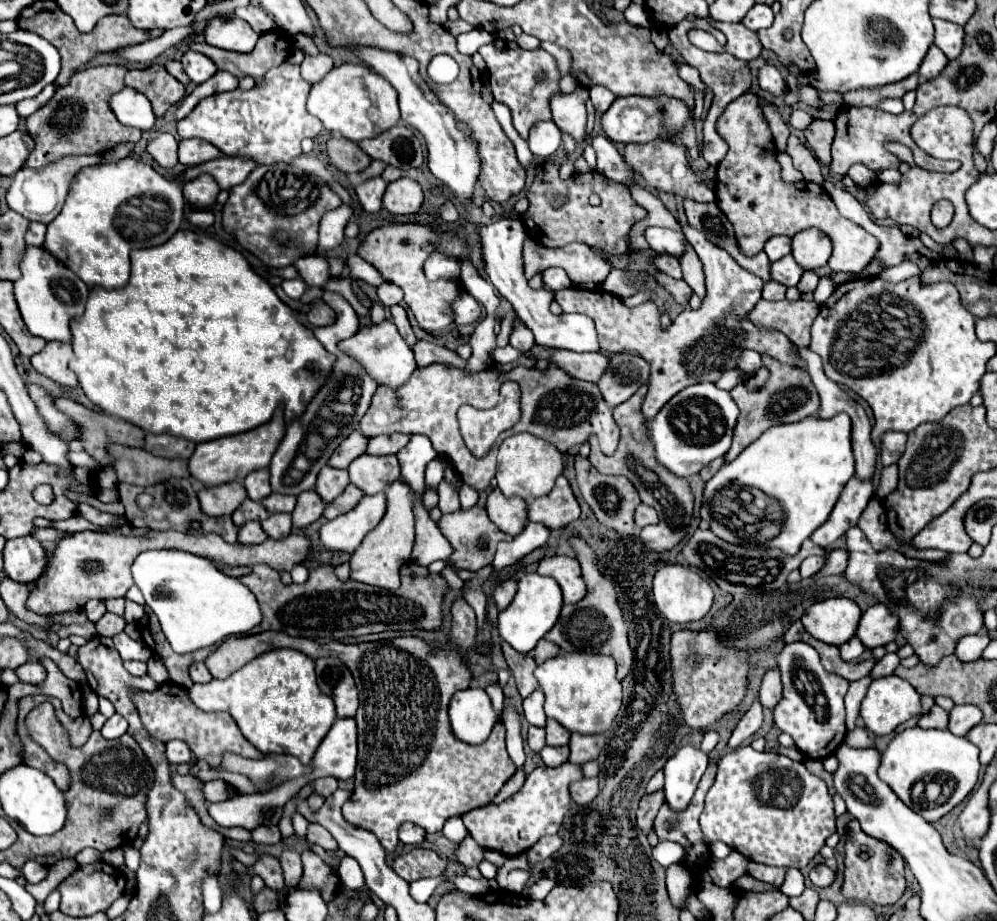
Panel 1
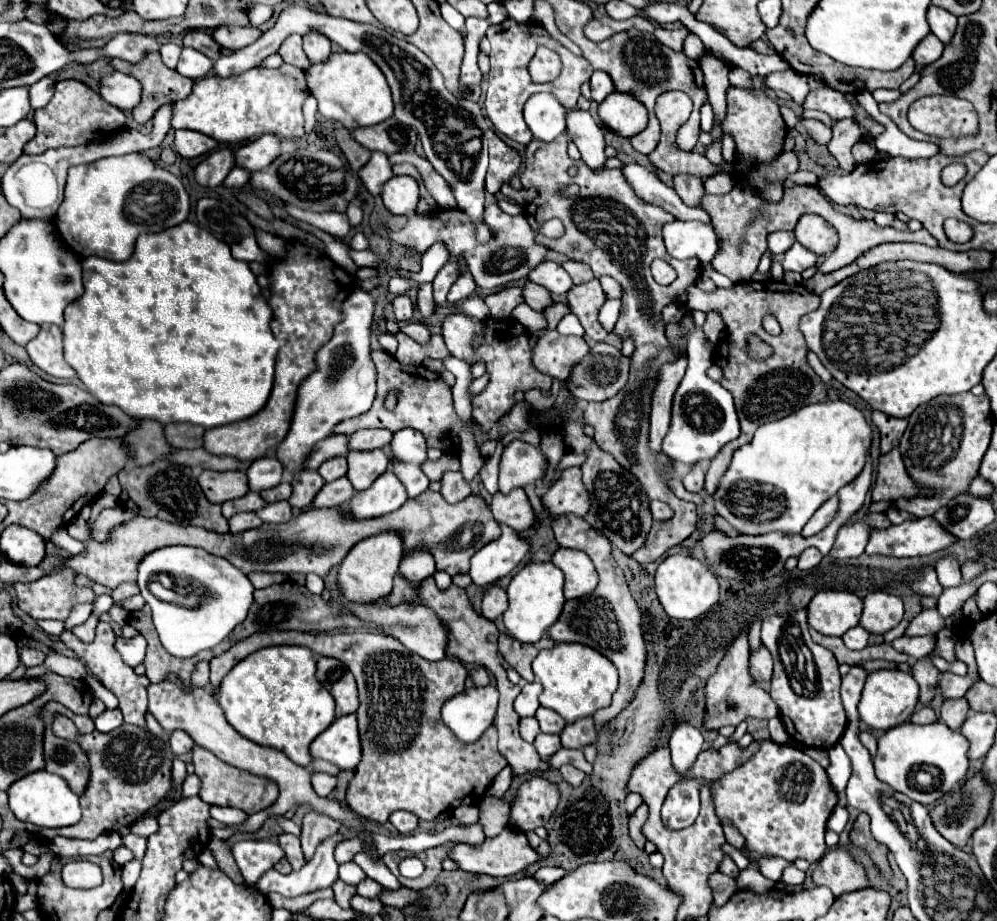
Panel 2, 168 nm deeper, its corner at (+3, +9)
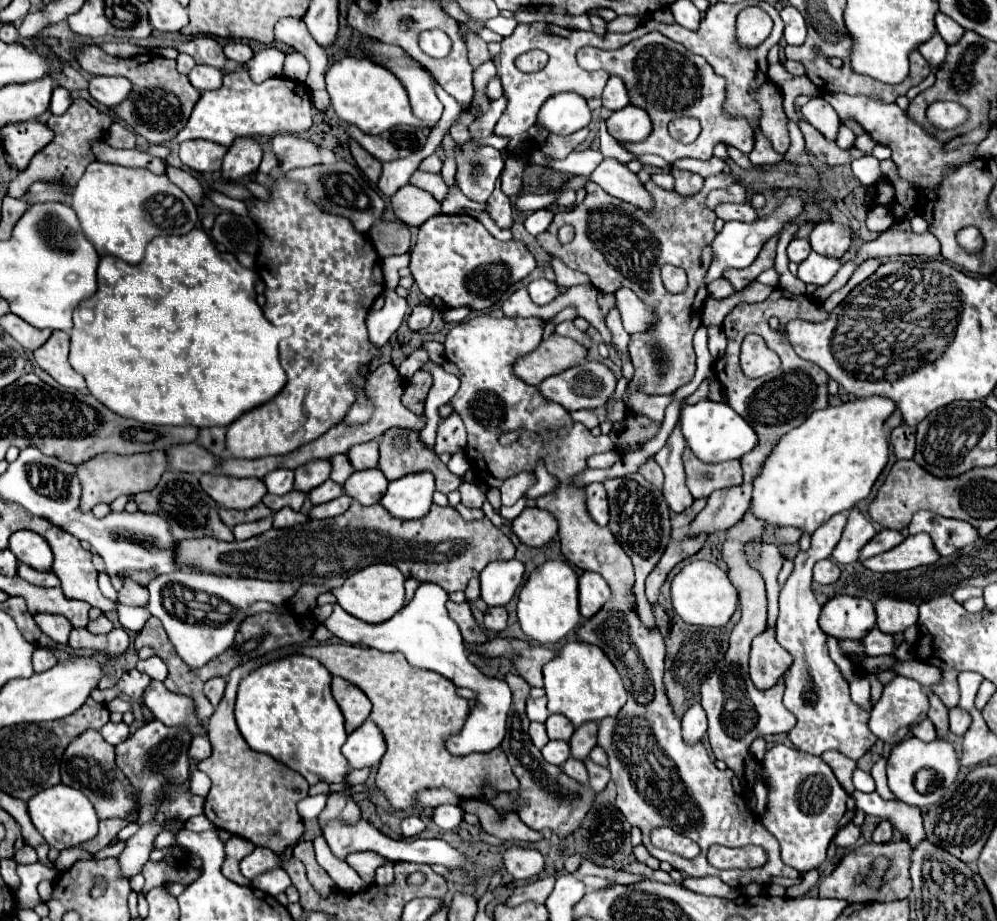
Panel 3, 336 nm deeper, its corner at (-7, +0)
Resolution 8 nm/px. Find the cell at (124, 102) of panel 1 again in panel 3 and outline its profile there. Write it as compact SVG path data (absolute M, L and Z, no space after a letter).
M91 77L89 95L105 107L119 105L131 91L131 83L125 77Z

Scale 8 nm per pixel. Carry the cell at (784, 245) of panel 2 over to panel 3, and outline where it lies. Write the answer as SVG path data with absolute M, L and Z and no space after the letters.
M793 239L787 247L787 253L789 253L789 259L795 261L795 263L801 263L807 259L807 255L811 253L811 245L807 239Z

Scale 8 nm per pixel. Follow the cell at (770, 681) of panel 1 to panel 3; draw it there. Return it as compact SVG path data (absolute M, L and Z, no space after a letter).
M767 627L753 639L751 645L749 675L753 685L761 691L771 689L781 679L785 669L789 669L793 663L791 659L793 657L789 657L789 653L775 641L775 627Z

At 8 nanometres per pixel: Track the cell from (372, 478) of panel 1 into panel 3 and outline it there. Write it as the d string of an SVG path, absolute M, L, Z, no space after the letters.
M365 469L365 471L355 471L343 485L343 491L359 501L361 505L373 505L379 503L381 497L387 491L389 481L379 469Z

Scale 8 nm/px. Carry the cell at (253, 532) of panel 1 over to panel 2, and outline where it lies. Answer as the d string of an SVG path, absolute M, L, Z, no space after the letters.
M243 512L243 514L235 514L229 518L229 526L231 526L231 532L237 534L237 532L245 532L245 530L251 530L251 528L259 528L261 526L261 520L255 512Z

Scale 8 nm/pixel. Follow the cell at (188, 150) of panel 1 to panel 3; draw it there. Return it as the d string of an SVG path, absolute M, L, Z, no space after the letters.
M183 141L179 149L181 161L195 171L219 171L227 147L213 141Z

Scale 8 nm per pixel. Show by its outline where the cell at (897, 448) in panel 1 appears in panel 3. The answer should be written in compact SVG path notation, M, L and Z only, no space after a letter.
M901 425L891 431L891 445L897 459L911 459L915 453L915 427Z

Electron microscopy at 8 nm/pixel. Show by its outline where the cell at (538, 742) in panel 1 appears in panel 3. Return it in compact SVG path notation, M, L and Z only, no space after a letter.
M531 723L531 727L529 727L529 737L531 737L531 741L535 743L535 747L539 747L539 749L543 749L543 747L547 745L547 741L549 741L543 723Z

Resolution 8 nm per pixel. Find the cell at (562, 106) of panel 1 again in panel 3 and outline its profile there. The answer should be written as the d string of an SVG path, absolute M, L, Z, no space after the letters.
M603 159L603 163L589 175L589 181L601 185L609 195L637 205L645 213L651 213L655 209L655 201L639 177L615 159Z

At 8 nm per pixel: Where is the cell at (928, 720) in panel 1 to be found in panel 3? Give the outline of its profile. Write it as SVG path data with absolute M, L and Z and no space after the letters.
M929 719L921 721L919 725L915 725L915 729L911 729L911 733L913 733L913 737L917 737L917 739L921 739L921 741L935 741L935 739L937 739L935 725L933 725Z

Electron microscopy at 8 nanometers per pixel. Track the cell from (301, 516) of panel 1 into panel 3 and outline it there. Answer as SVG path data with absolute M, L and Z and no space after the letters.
M327 479L323 485L319 485L317 489L313 489L313 491L309 493L309 499L311 499L313 505L319 505L319 503L327 503L327 501L337 499L341 493L343 493L343 487L337 485L335 481Z

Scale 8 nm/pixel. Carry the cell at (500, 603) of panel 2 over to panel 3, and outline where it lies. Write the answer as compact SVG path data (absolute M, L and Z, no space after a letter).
M489 607L487 613L485 613L483 625L485 625L487 631L493 631L493 633L503 631L505 625L507 625L507 611L505 611L505 607Z

